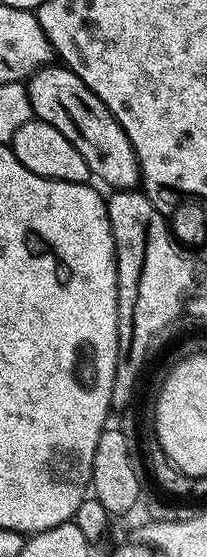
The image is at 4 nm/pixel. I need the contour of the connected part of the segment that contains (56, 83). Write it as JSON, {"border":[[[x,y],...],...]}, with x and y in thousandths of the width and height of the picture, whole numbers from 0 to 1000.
{"border":[[[314,117],[261,118],[198,120],[121,151],[150,201],[232,224],[290,232],[290,239],[386,268],[386,282],[425,289],[425,303],[459,323],[498,321],[531,339],[662,338],[676,329],[667,284],[638,268],[638,253],[618,253],[551,205],[444,160],[425,160],[425,153],[406,153],[406,145],[386,145],[386,138],[367,138],[357,127]]]}

